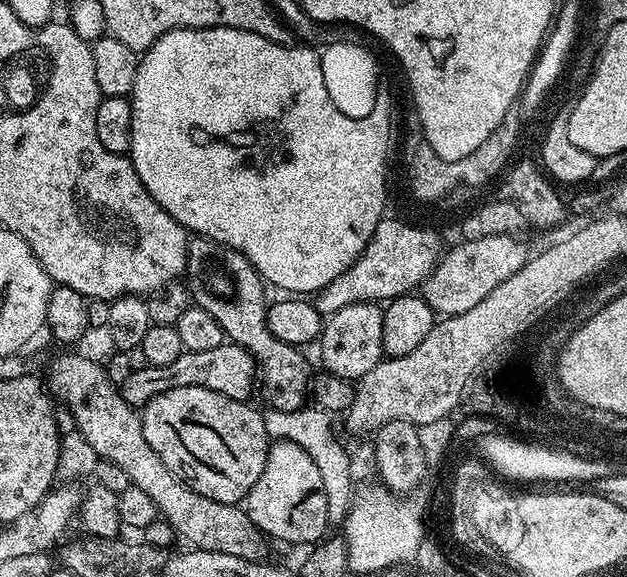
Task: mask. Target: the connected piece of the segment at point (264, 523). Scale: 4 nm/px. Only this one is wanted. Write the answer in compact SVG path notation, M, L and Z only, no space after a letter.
M275 440L267 448L262 462L262 474L254 484L252 498L254 502L248 505L248 512L252 523L257 529L262 530L267 538L275 537L278 541L287 541L290 545L313 546L327 536L325 491L322 489L320 473L317 465L308 455L308 451L292 441Z

